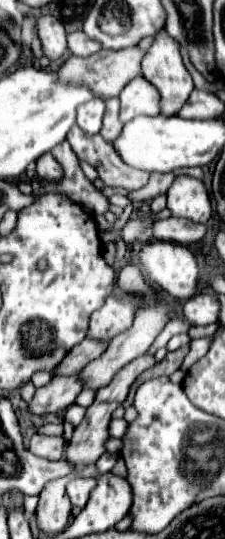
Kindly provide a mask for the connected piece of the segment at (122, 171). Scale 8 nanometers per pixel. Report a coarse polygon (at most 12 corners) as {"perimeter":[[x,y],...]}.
{"perimeter":[[74,125],[66,137],[104,185],[142,189],[148,173],[130,169],[100,135]]}

